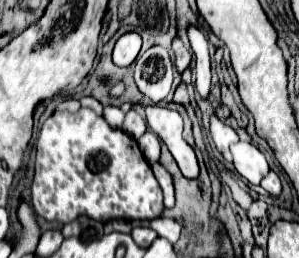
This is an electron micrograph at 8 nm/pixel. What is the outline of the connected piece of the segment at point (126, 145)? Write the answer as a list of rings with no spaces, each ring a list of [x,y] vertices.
[[[80,109],[78,113],[54,113],[42,125],[36,141],[36,173],[32,181],[32,203],[36,215],[46,221],[70,223],[78,215],[86,215],[96,221],[112,219],[152,219],[164,211],[162,189],[138,149],[138,143],[120,129],[112,129],[104,117],[92,109]]]

